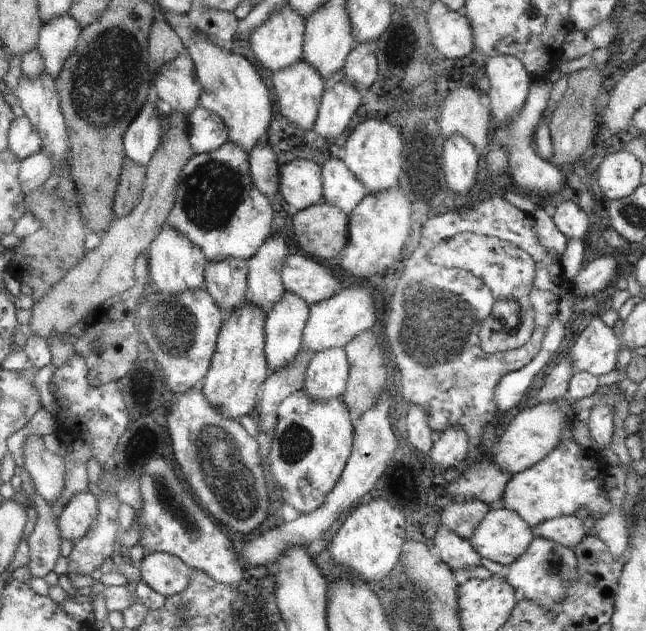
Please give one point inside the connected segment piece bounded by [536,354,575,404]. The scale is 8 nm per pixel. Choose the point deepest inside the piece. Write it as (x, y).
(556, 386)

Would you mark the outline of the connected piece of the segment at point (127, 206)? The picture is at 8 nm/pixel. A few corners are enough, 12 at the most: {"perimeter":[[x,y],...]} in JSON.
{"perimeter":[[126,158],[115,215],[125,217],[142,202],[146,168]]}

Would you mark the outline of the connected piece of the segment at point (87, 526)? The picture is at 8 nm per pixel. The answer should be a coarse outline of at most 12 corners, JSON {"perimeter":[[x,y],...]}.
{"perimeter":[[77,494],[60,514],[61,534],[74,543],[95,526],[98,499]]}

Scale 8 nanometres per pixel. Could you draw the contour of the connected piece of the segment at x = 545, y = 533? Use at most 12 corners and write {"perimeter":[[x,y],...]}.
{"perimeter":[[569,514],[533,528],[536,536],[574,549],[589,534]]}

